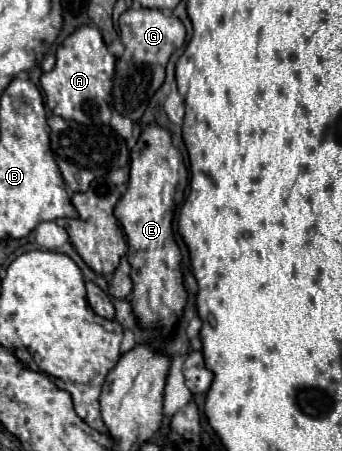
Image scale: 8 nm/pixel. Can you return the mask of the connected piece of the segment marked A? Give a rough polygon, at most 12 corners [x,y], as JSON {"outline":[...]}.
{"outline":[[94,25],[56,49],[42,73],[48,109],[110,121],[116,57]]}

